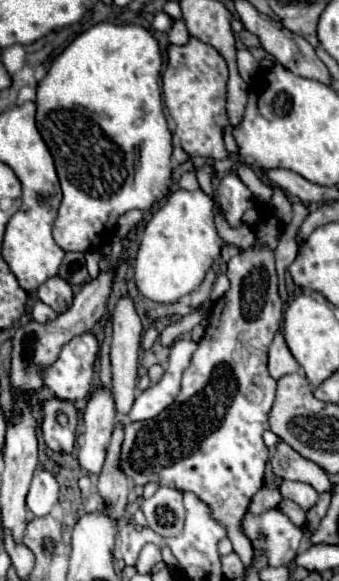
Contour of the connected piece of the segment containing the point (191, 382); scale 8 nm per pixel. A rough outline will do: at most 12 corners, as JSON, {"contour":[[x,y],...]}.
{"contour":[[240,249],[180,395],[126,427],[136,485],[192,491],[250,565],[280,329],[274,251]]}

